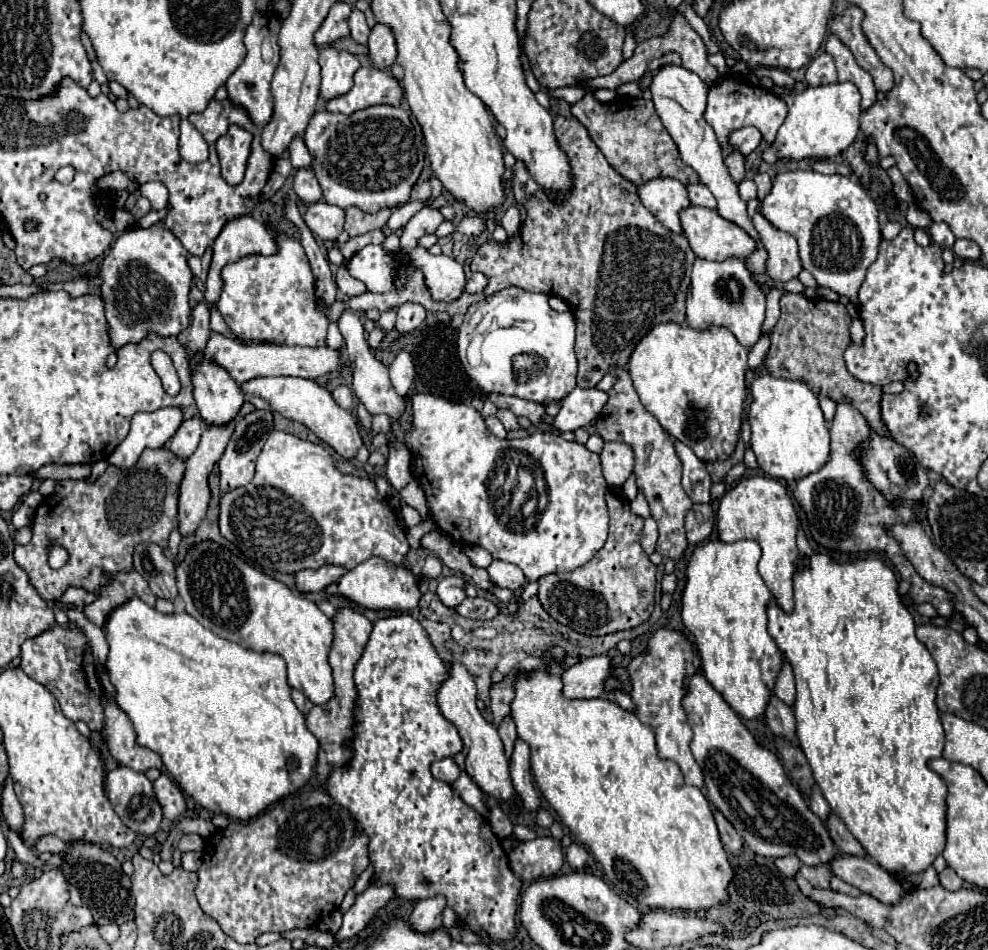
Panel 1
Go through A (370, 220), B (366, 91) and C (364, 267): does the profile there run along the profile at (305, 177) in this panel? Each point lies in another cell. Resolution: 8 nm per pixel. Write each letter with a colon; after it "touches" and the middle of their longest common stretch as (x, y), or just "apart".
A: apart
B: apart
C: apart

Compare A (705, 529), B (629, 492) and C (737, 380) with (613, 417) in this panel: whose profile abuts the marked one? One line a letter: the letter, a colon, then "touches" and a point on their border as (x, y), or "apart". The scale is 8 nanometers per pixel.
A: touches (684, 524)
B: touches (635, 480)
C: touches (645, 407)

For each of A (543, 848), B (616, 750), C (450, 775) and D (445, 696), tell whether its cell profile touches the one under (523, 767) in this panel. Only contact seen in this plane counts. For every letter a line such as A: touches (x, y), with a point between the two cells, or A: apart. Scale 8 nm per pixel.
A: apart
B: touches (529, 763)
C: apart
D: touches (511, 778)

